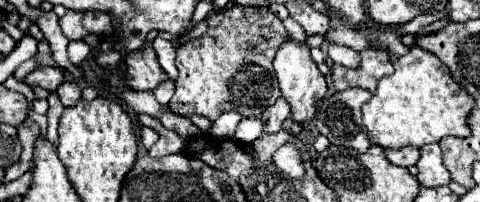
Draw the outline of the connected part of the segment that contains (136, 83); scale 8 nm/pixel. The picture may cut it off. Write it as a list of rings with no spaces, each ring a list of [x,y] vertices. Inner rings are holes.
[[[146,41],[142,49],[128,53],[124,63],[126,63],[126,73],[130,77],[126,79],[126,83],[136,91],[152,91],[162,81],[166,81],[166,75],[158,65],[158,59],[150,41]]]

